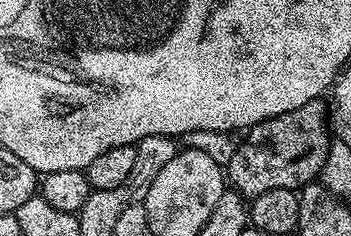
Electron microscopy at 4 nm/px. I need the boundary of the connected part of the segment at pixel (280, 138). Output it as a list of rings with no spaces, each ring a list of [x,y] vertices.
[[[319,101],[306,103],[301,109],[262,119],[256,127],[250,128],[242,136],[243,144],[225,163],[226,182],[247,197],[269,193],[269,189],[295,191],[312,182],[323,168],[329,146],[329,115],[321,104]]]

